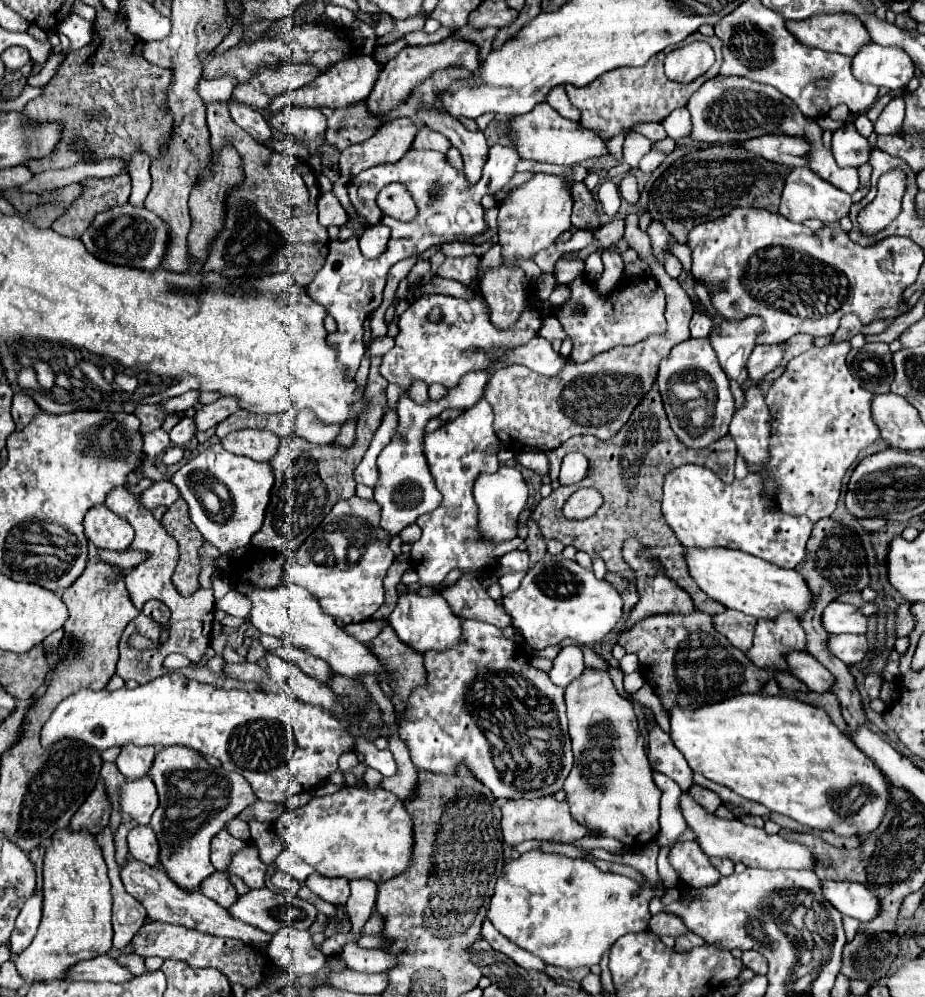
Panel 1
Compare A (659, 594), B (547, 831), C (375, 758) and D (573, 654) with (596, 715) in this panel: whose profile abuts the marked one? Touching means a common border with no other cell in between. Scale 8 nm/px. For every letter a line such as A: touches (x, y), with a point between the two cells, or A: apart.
A: apart
B: touches (573, 817)
C: apart
D: touches (575, 678)

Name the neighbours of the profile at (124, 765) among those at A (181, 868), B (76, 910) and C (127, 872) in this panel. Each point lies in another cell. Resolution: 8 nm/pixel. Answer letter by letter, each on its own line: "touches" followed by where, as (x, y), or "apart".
A: touches (152, 762)
B: apart
C: apart

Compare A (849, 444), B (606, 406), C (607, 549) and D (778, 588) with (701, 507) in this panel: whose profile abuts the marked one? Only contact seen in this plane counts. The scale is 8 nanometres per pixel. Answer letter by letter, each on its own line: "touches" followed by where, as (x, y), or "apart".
A: touches (793, 514)
B: apart
C: touches (662, 495)
D: touches (745, 552)

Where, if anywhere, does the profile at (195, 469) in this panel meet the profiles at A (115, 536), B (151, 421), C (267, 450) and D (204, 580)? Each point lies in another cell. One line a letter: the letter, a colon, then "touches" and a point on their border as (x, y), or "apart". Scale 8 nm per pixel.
A: apart
B: apart
C: touches (241, 455)
D: touches (213, 545)

